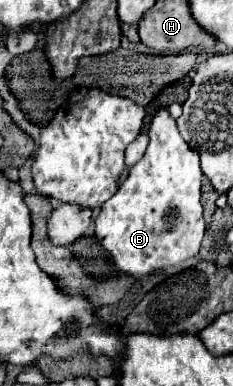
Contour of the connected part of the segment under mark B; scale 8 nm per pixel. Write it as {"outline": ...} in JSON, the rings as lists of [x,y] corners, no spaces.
{"outline":[[[160,108],[148,128],[148,150],[138,164],[134,164],[126,176],[126,180],[118,186],[116,194],[102,204],[102,210],[96,218],[96,238],[98,242],[112,254],[114,264],[120,272],[126,272],[134,278],[146,276],[158,268],[178,264],[190,256],[196,256],[200,250],[200,242],[204,238],[206,222],[202,218],[202,168],[198,152],[184,142],[178,132],[176,120],[170,116],[168,108]]]}

